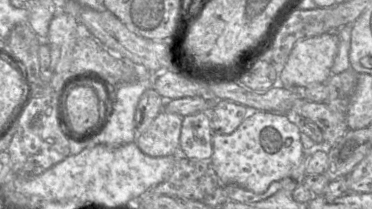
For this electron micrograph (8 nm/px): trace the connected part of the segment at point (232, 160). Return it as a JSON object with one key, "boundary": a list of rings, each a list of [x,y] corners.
{"boundary":[[[250,111],[246,117],[241,117],[240,124],[232,134],[214,134],[212,139],[213,154],[210,159],[215,173],[222,185],[235,184],[254,193],[264,193],[274,182],[288,177],[297,167],[304,149],[301,142],[301,131],[284,113],[265,111]]]}

